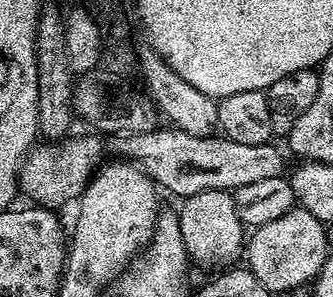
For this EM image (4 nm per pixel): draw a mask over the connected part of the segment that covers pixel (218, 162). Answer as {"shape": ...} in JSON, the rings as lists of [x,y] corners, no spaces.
{"shape":[[[158,128],[142,134],[111,134],[106,138],[97,132],[88,133],[78,138],[66,136],[56,144],[34,145],[25,155],[19,167],[19,190],[30,198],[30,203],[48,208],[76,203],[106,161],[105,146],[113,153],[110,155],[136,160],[164,193],[166,190],[169,194],[178,194],[181,200],[204,190],[232,192],[258,180],[275,180],[286,173],[286,155],[281,155],[269,142],[235,144],[235,140],[224,136],[191,136],[191,132],[176,128]]]}

